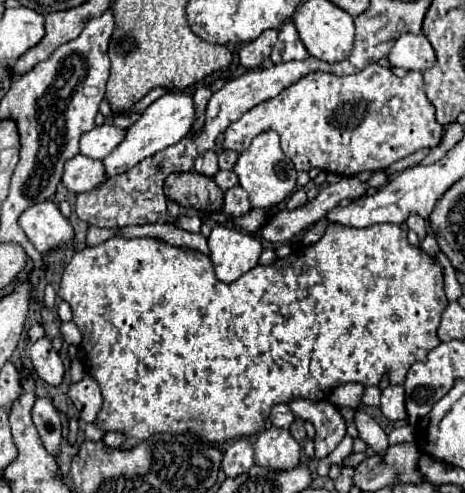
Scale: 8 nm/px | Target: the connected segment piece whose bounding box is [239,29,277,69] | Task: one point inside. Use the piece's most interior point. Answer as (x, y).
(252, 55)

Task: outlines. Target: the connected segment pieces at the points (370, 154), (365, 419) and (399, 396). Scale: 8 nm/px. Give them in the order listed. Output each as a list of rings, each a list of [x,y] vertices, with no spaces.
[[[371,63],[363,71],[343,77],[323,71],[301,77],[295,85],[289,85],[277,97],[251,107],[241,119],[233,121],[223,133],[223,149],[243,153],[255,135],[269,129],[279,133],[281,149],[293,161],[297,171],[319,167],[341,177],[351,177],[361,171],[385,169],[419,149],[435,147],[443,135],[443,127],[435,121],[435,107],[429,103],[423,89],[423,75],[419,71],[409,71],[403,79],[399,79],[391,69],[381,67],[379,63]]]
[[[357,411],[357,415],[355,415],[355,425],[357,425],[357,429],[359,429],[359,437],[361,437],[379,457],[383,457],[385,451],[387,451],[387,447],[389,447],[385,431],[383,431],[367,413],[363,413],[363,411]]]
[[[387,385],[381,393],[381,411],[387,419],[405,419],[405,389],[401,385]]]

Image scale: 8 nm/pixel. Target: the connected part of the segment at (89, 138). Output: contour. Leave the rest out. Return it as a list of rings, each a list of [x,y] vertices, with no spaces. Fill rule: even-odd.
[[[105,123],[101,127],[93,127],[91,131],[83,133],[79,141],[79,153],[91,159],[105,159],[125,137],[125,129],[113,127]]]

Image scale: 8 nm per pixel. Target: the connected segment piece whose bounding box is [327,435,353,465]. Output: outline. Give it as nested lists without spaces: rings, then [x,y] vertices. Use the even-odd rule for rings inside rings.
[[[345,435],[345,437],[343,437],[343,441],[337,445],[337,449],[327,457],[327,461],[329,461],[331,465],[333,465],[333,463],[341,465],[341,461],[351,453],[351,447],[353,447],[353,437]]]

